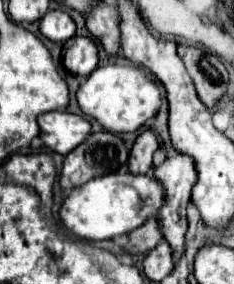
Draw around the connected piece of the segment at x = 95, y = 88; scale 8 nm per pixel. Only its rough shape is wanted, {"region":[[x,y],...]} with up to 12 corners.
{"region":[[104,65],[80,85],[80,111],[132,133],[160,109],[138,67]]}

